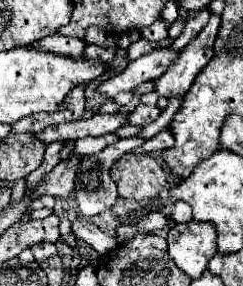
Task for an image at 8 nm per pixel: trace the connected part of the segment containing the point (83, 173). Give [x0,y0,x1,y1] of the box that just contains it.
[75,137,145,217]

